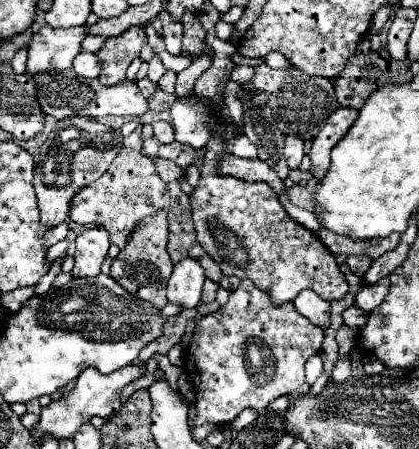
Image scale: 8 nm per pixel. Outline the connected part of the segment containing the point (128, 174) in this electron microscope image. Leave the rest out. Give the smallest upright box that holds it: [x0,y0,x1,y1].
[70,129,222,283]

